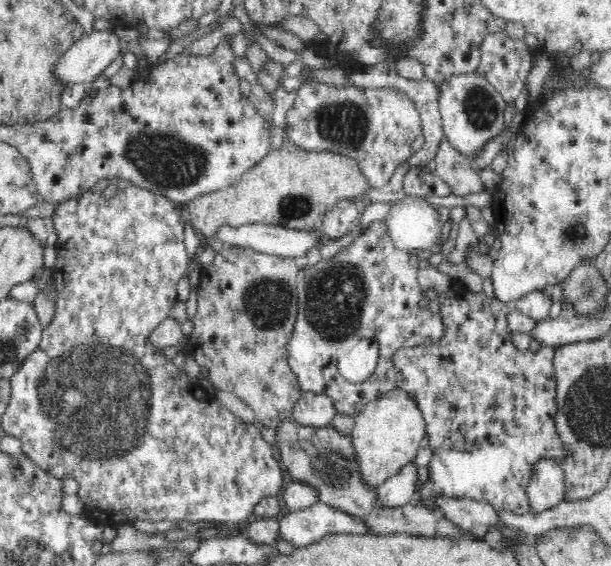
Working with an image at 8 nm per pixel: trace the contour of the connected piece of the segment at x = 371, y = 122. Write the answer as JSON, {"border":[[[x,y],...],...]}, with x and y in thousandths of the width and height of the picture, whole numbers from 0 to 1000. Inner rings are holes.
{"border":[[[525,147],[491,150],[473,171],[466,235],[483,256],[502,267],[548,267],[588,279],[594,307],[610,330],[637,323],[650,295],[673,277],[673,254],[691,239],[686,194],[648,150],[552,157]]]}

